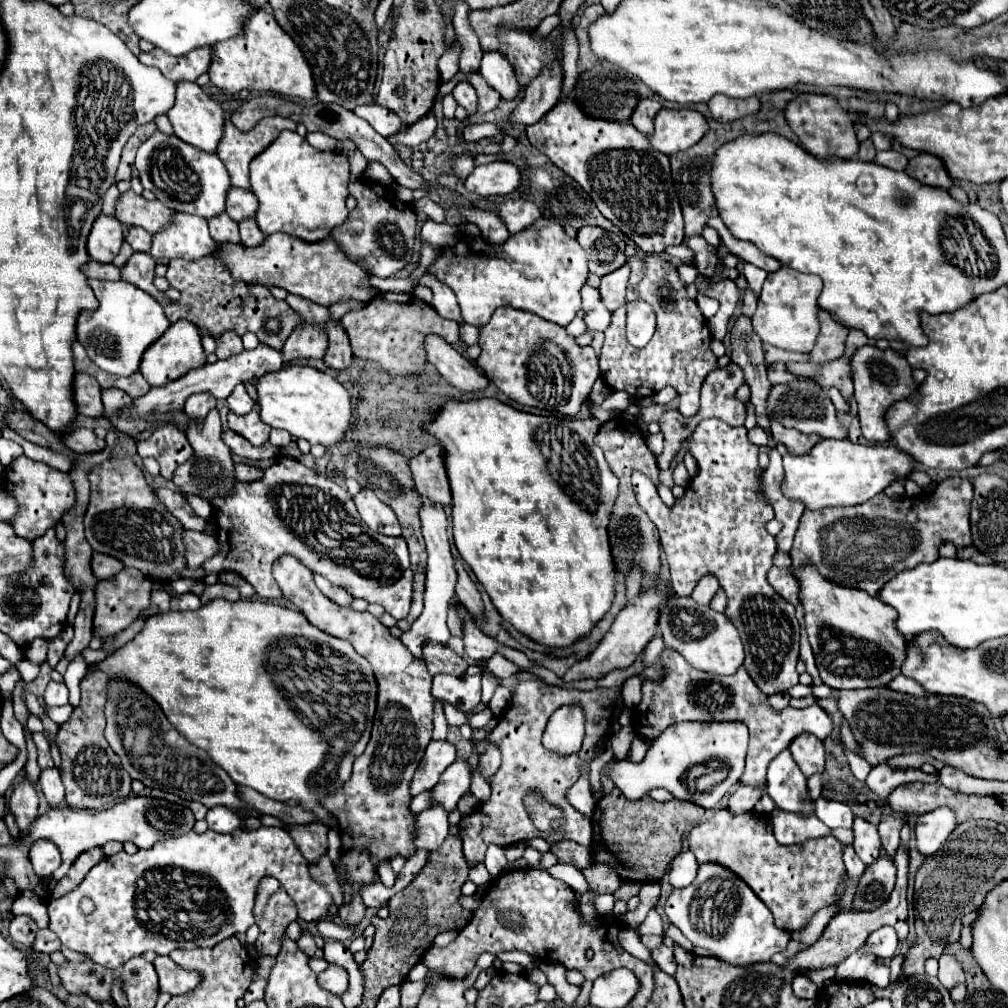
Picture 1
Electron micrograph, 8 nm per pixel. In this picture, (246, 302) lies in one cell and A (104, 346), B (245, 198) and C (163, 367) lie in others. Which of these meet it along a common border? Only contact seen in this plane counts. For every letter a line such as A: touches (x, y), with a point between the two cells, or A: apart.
A: touches (166, 316)
B: apart
C: touches (190, 322)

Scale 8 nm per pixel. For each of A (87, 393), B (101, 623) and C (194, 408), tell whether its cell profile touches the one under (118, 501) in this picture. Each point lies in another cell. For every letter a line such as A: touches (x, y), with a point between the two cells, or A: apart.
A: apart
B: touches (138, 570)
C: apart

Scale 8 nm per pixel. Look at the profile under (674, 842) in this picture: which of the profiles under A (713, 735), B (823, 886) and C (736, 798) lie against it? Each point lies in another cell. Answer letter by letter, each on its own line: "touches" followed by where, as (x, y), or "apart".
A: touches (693, 803)
B: touches (695, 823)
C: apart

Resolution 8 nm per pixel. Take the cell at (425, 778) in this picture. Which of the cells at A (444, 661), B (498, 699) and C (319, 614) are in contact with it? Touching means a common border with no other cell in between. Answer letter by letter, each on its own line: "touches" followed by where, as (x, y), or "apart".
A: apart
B: apart
C: touches (416, 768)

